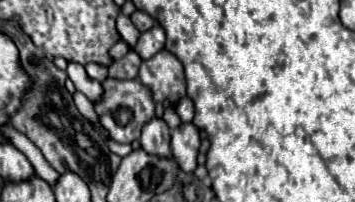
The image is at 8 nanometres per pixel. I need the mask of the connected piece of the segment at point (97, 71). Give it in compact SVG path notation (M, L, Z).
M89 63L86 65L86 71L89 77L98 81L103 81L108 76L108 67L97 63Z

